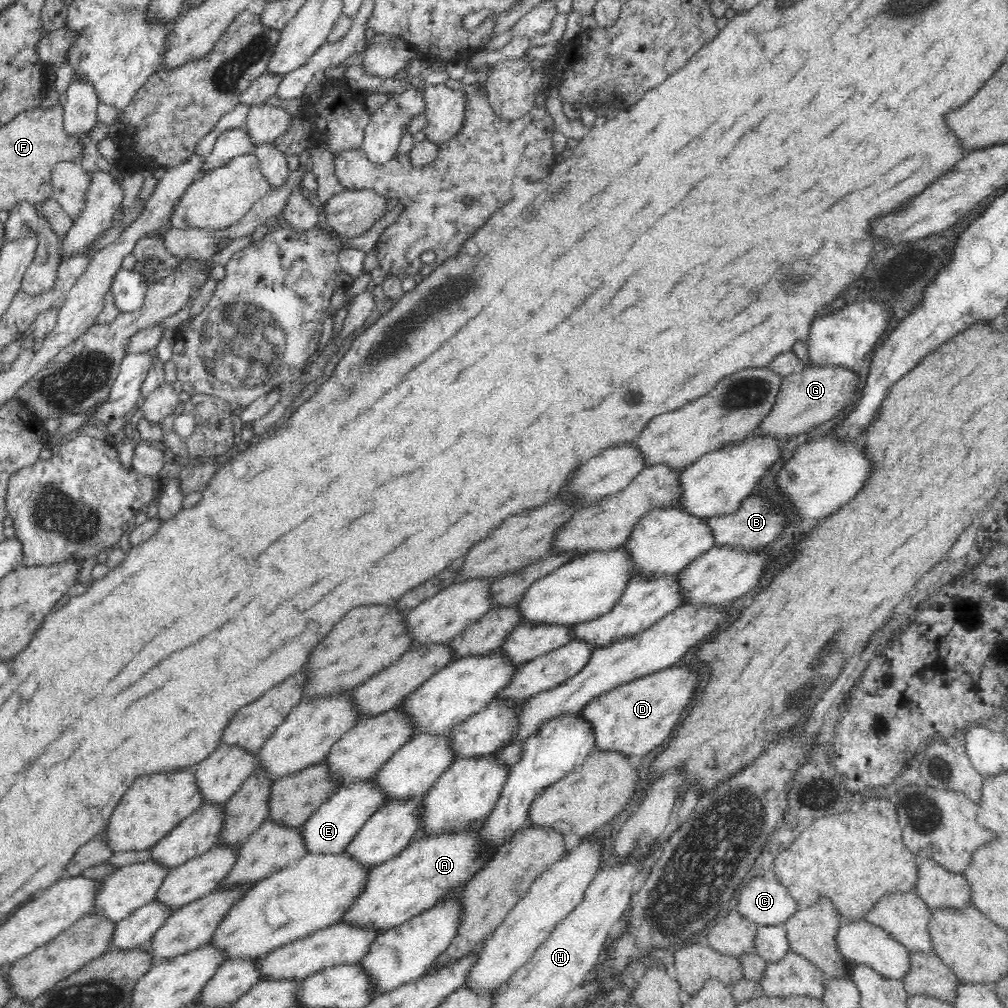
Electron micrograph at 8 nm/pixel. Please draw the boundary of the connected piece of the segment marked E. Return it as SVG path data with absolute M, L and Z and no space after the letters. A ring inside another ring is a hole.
M371 779L338 786L300 827L301 843L308 855L343 854L359 828L382 807L383 796L375 790Z

